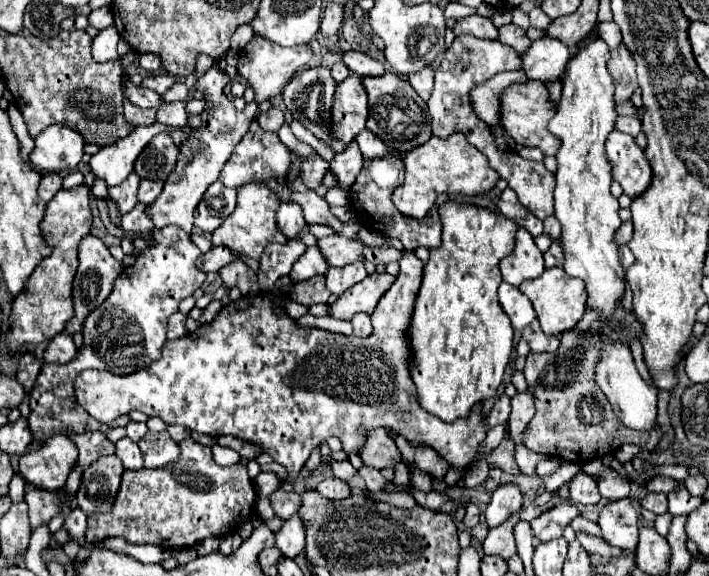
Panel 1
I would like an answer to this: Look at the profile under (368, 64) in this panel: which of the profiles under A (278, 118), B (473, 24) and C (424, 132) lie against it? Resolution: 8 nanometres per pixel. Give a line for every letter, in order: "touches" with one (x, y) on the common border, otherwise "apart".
A: apart
B: apart
C: touches (374, 76)

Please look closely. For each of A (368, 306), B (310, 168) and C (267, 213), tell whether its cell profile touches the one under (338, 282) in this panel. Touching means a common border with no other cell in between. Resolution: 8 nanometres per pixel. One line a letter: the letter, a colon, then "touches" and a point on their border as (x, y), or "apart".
A: touches (353, 285)
B: apart
C: apart

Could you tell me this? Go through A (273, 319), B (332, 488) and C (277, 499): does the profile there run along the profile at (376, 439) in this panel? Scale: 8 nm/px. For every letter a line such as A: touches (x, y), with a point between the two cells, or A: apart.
A: touches (367, 433)
B: apart
C: apart

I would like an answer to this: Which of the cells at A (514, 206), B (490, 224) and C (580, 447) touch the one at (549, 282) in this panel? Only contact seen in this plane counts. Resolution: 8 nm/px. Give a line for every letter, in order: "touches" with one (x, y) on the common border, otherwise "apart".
A: apart
B: apart
C: touches (574, 324)

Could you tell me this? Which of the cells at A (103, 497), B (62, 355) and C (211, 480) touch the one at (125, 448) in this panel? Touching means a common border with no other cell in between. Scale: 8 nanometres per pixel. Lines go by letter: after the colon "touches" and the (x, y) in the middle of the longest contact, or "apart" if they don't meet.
A: touches (120, 460)
B: apart
C: touches (135, 469)

